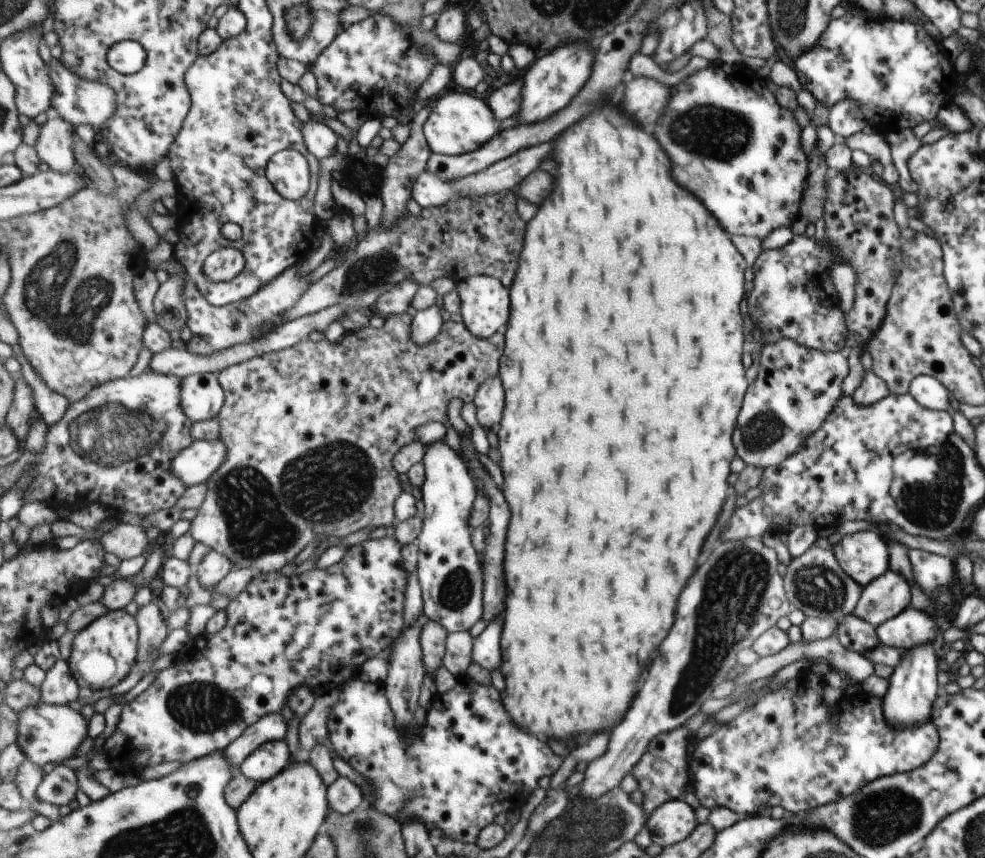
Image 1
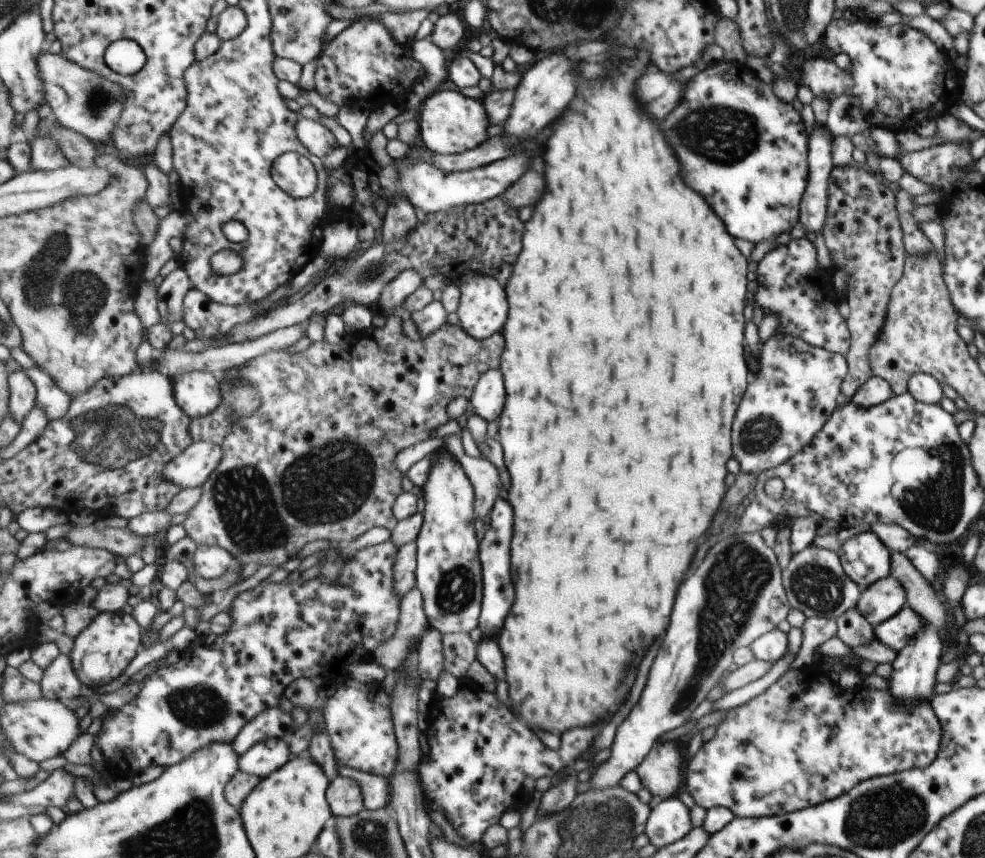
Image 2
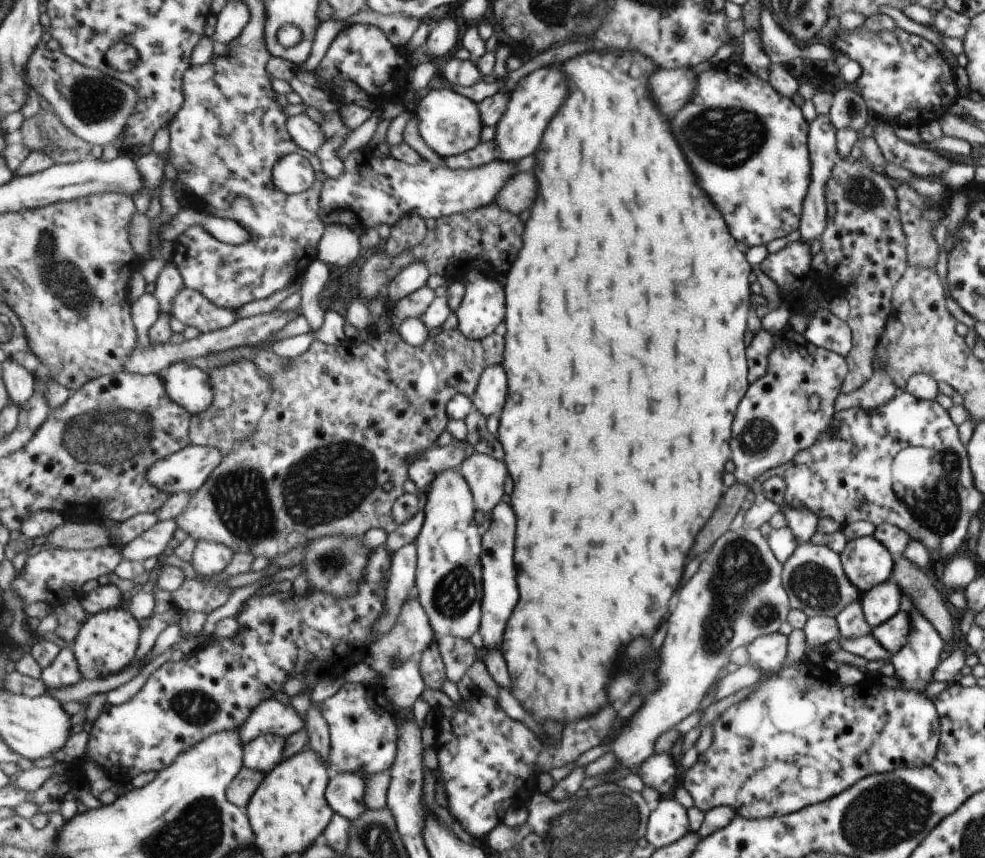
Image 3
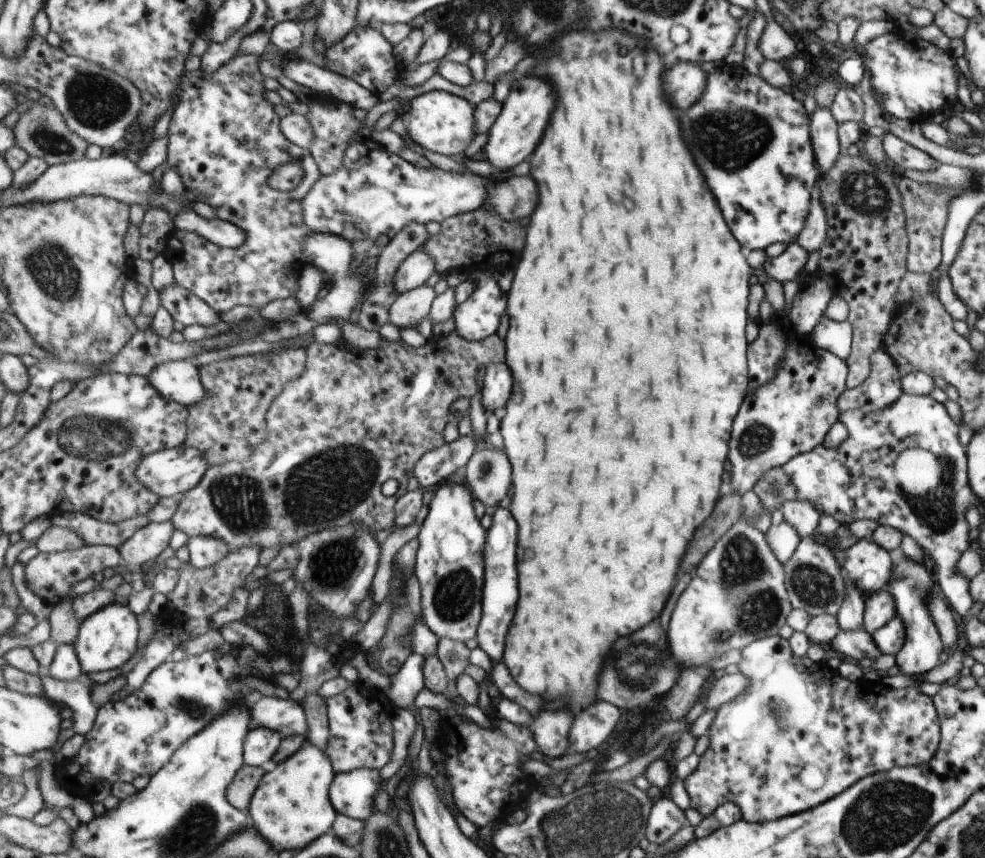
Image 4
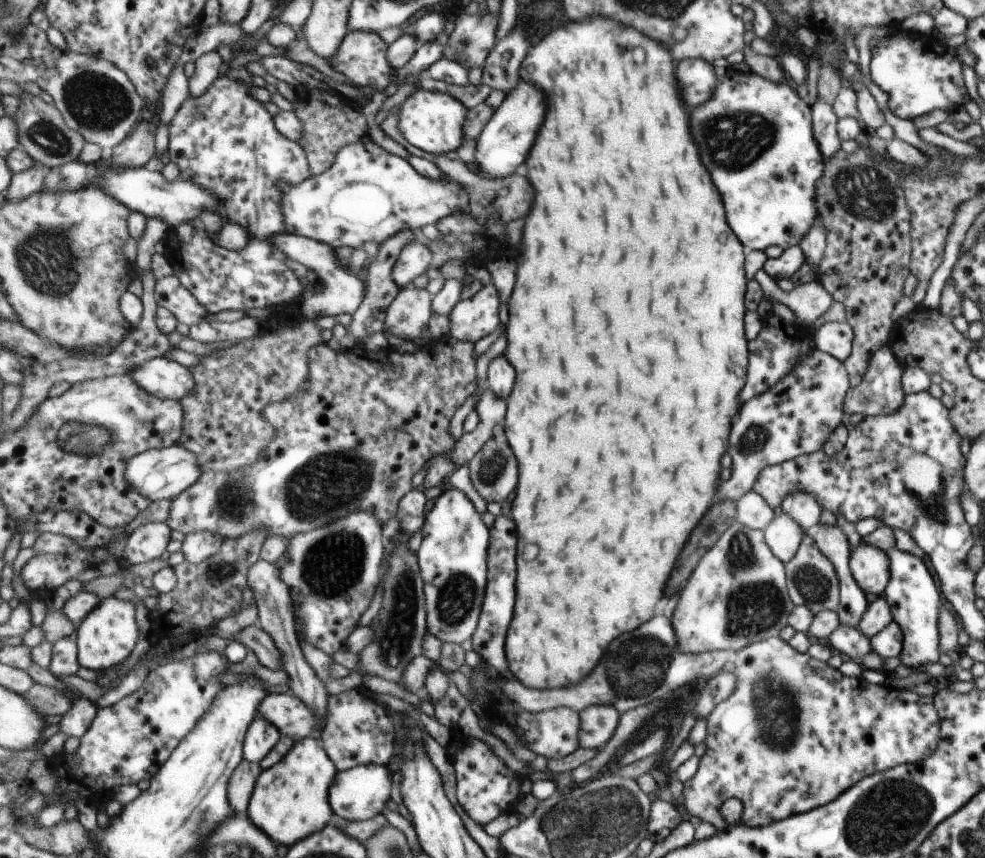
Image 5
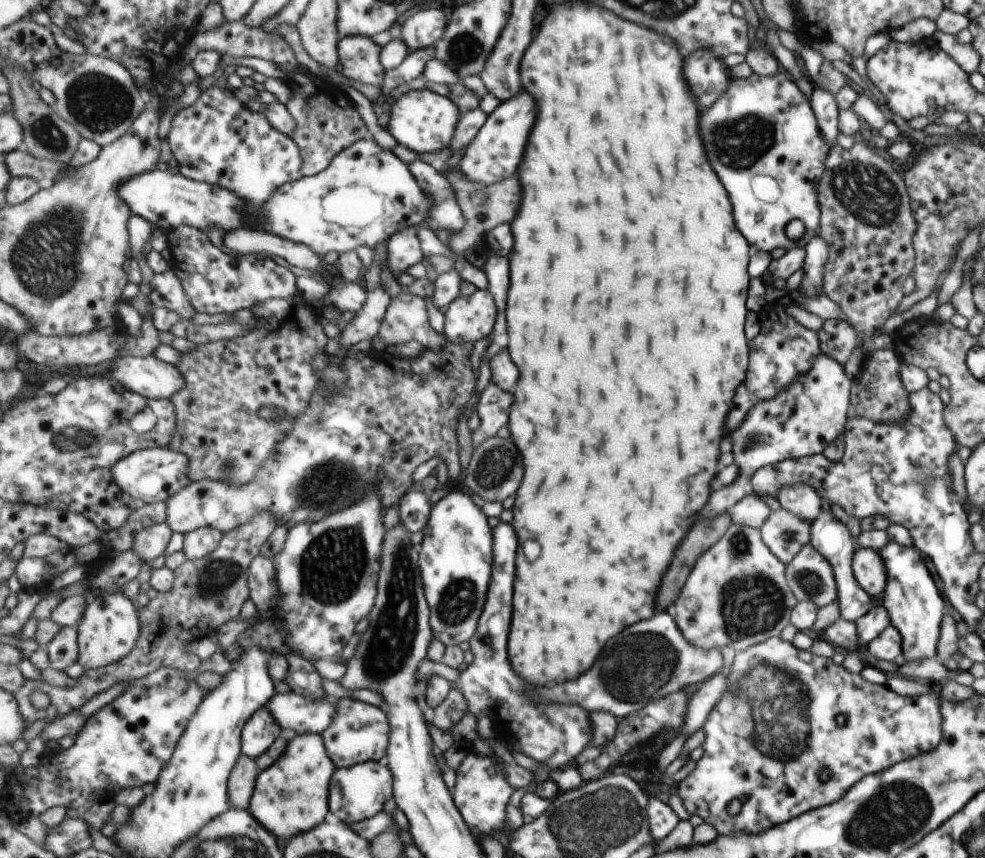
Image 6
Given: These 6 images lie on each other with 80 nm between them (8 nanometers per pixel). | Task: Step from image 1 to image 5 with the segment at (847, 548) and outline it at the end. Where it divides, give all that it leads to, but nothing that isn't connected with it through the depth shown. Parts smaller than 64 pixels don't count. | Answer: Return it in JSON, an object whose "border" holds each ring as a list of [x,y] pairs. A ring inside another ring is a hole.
{"border":[[[860,542],[850,550],[848,567],[853,580],[864,594],[882,596],[891,578],[887,554]]]}

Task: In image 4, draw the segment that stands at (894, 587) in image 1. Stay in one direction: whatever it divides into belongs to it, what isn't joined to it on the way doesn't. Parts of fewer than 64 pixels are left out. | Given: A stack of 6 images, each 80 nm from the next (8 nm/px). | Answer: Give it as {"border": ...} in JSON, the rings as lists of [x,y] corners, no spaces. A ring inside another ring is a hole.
{"border":[[[887,587],[877,593],[871,593],[864,600],[862,628],[868,633],[881,628],[890,618],[896,615],[893,597]]]}

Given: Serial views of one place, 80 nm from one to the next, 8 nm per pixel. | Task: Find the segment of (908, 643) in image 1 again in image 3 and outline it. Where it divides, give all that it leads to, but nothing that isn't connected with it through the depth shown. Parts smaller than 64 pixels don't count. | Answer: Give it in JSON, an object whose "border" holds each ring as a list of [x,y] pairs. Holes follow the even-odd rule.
{"border":[[[897,611],[891,618],[888,618],[885,622],[878,624],[871,629],[873,638],[885,649],[889,651],[889,654],[895,654],[906,643],[907,635],[910,629],[910,618],[906,611]]]}

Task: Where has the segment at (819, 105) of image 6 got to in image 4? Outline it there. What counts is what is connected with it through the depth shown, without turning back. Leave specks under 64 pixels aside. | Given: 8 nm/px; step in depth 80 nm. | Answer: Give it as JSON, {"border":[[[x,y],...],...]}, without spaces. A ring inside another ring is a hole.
{"border":[[[816,107],[809,120],[809,142],[818,168],[817,182],[826,173],[840,153],[839,124],[829,109]]]}

